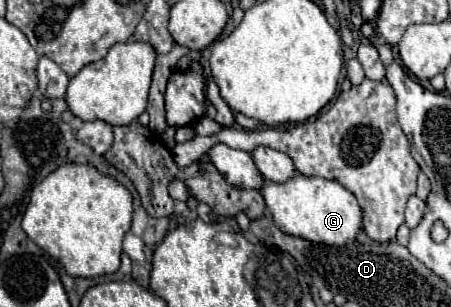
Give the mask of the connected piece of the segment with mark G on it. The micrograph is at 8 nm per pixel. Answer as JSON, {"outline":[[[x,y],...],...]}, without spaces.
{"outline":[[[296,174],[284,184],[268,180],[262,186],[262,196],[266,200],[268,210],[272,212],[276,226],[286,234],[300,236],[316,244],[342,246],[354,242],[358,232],[362,230],[362,208],[356,196],[334,180],[306,178],[302,174]]]}

